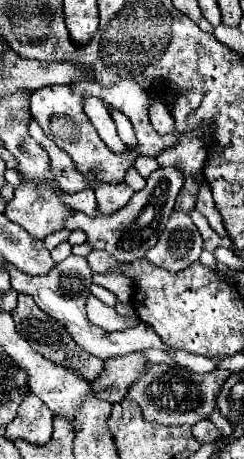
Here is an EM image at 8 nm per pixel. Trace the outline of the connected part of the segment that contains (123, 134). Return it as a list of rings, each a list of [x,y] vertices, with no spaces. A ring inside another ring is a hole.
[[[113,110],[111,116],[113,116],[113,122],[115,122],[118,135],[123,142],[125,142],[127,146],[131,146],[131,148],[137,146],[137,139],[131,122],[129,122],[121,112],[117,112],[117,110]]]

